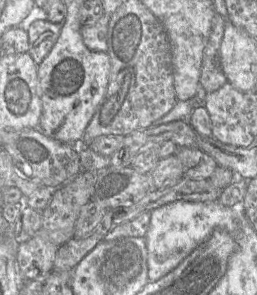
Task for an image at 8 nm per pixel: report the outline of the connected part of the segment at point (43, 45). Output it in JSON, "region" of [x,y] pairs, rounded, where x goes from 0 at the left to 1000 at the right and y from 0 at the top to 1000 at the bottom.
{"region":[[[175,68],[132,71],[109,105],[109,180],[152,220],[206,163],[237,108],[241,78],[202,78]]]}

